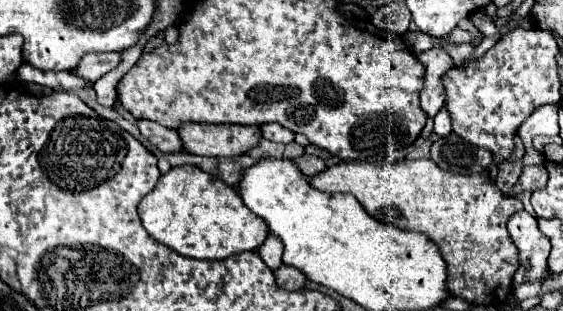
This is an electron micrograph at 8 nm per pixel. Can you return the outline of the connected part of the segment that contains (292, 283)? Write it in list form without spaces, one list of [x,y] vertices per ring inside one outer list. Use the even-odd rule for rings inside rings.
[[[282,264],[278,270],[274,270],[274,276],[276,276],[278,286],[282,286],[286,290],[302,290],[306,284],[306,276],[300,270],[286,266],[286,264]]]

